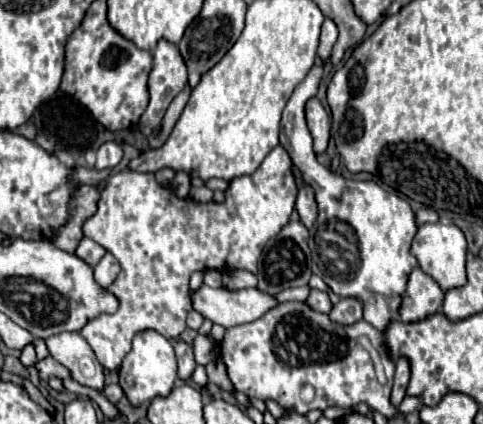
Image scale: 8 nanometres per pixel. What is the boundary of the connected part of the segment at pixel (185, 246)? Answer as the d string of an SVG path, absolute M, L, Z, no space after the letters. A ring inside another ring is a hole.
M276 146L258 166L254 174L234 178L226 190L222 204L208 202L200 204L192 198L184 200L174 194L172 188L164 188L154 180L154 174L142 174L134 170L122 170L106 180L106 188L100 190L98 210L90 216L82 230L84 236L98 242L102 248L112 252L122 266L122 272L112 282L110 292L118 296L120 308L116 314L106 314L88 322L80 334L90 342L98 362L108 370L118 370L122 358L130 352L132 336L140 330L158 330L168 340L174 340L174 310L186 310L186 290L190 274L196 270L248 270L258 272L258 262L270 240L290 220L296 202L296 182L292 176L290 156L282 146Z

